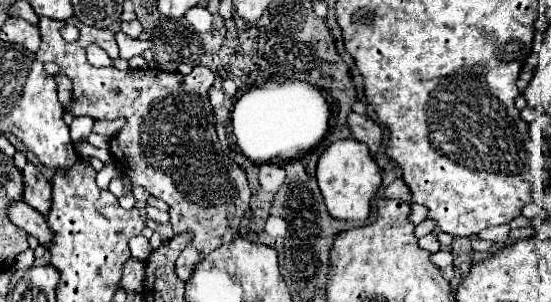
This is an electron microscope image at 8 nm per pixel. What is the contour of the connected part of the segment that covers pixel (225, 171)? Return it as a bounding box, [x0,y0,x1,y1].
[37,17,251,281]

